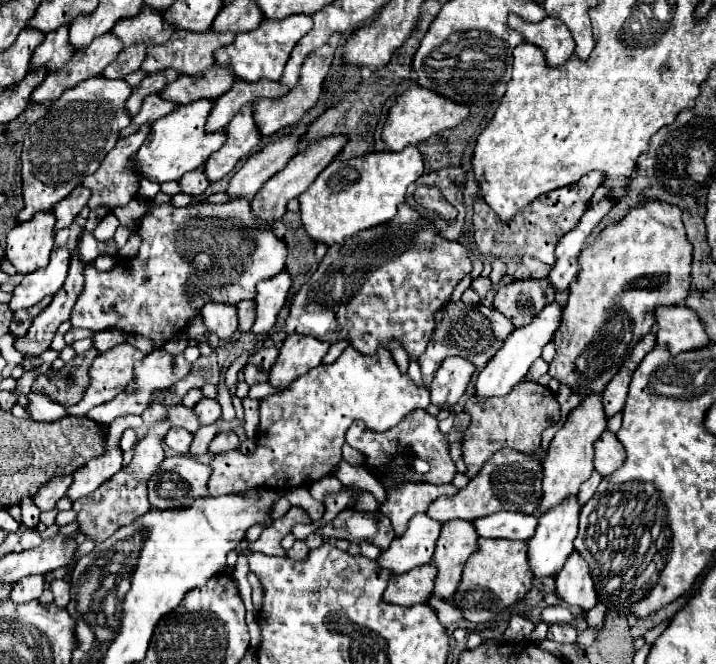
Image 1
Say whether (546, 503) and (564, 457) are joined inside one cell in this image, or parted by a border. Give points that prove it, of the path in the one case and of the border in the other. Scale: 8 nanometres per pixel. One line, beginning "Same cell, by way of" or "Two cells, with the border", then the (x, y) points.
Same cell, by way of (564, 481)

